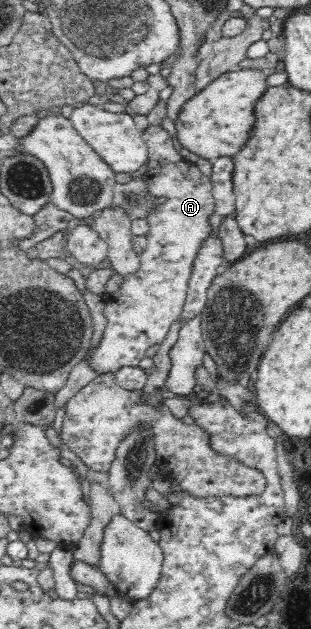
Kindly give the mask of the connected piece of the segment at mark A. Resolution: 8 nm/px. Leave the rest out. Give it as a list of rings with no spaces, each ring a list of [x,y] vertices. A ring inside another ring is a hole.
[[[149,126],[142,134],[148,148],[147,171],[141,176],[148,183],[150,194],[167,198],[161,206],[151,212],[148,221],[148,244],[139,254],[141,266],[135,274],[125,277],[119,292],[107,297],[105,316],[107,329],[99,346],[87,352],[91,367],[98,373],[119,371],[123,367],[139,367],[139,363],[147,356],[147,350],[155,344],[161,344],[167,337],[171,326],[181,317],[188,296],[189,280],[192,277],[193,264],[197,260],[201,246],[209,236],[213,236],[212,214],[216,210],[216,198],[213,195],[211,176],[203,176],[195,164],[189,164],[183,156],[179,156],[173,138],[159,126]]]

